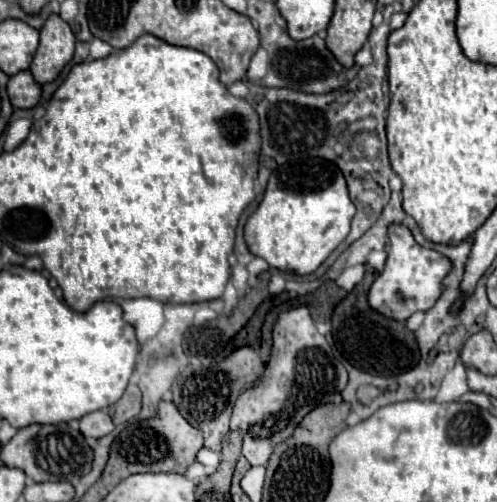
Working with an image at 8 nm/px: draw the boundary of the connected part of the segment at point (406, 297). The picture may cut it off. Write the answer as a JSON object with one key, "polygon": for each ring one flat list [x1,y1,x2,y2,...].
{"polygon":[[401,224,389,226,389,240,391,244,387,252,387,266,375,278,369,290,369,304,373,310,381,312,383,316,405,322,411,314,419,310,427,312,441,298,443,280,451,272,453,264,443,254,419,246,413,240,413,234,409,232,407,226,401,226]]}

